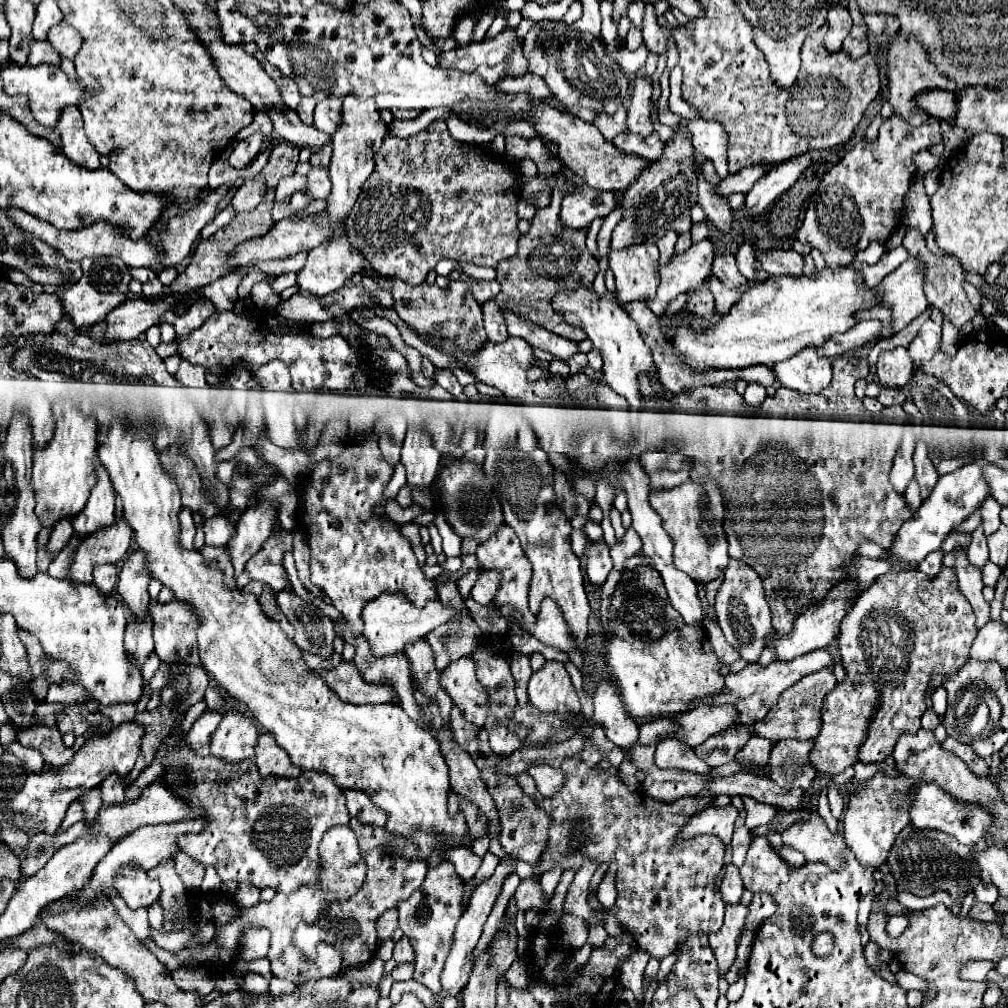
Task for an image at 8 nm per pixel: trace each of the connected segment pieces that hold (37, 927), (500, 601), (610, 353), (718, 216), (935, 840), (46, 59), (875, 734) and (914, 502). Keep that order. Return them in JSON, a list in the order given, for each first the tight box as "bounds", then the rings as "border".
[{"bounds":[13,921,59,949],"border":[[[37,921],[29,931],[25,931],[21,937],[15,937],[13,941],[17,943],[17,947],[33,949],[33,947],[39,947],[39,945],[45,945],[45,943],[53,943],[55,935],[59,935],[59,933],[47,929],[45,925],[41,925],[41,921]]]},{"bounds":[477,525,533,623],"border":[[[503,525],[497,535],[493,535],[489,541],[485,541],[485,545],[477,547],[477,561],[481,563],[483,569],[493,569],[501,575],[501,585],[499,585],[499,591],[493,599],[495,607],[501,607],[501,605],[511,605],[513,611],[521,613],[523,617],[523,623],[533,623],[533,615],[529,611],[529,603],[527,603],[527,593],[529,593],[529,579],[533,575],[533,569],[531,569],[531,563],[529,559],[525,557],[521,545],[519,545],[519,539],[515,535],[515,531],[509,527],[509,525]]]},{"bounds":[553,285,665,409],"border":[[[577,285],[575,289],[569,289],[569,291],[557,291],[557,295],[553,299],[553,309],[559,315],[563,315],[567,323],[571,323],[573,327],[579,327],[587,333],[593,347],[603,357],[603,379],[607,381],[607,385],[613,391],[617,391],[619,395],[623,395],[629,401],[631,409],[643,409],[643,395],[639,391],[639,375],[649,375],[649,379],[655,383],[657,401],[659,403],[665,401],[665,391],[657,379],[653,355],[651,355],[649,347],[645,345],[645,341],[641,339],[633,319],[617,303],[615,293],[605,291],[605,295],[597,297],[597,293],[593,289],[589,289],[585,285]]]},{"bounds":[695,157,733,233],"border":[[[695,157],[695,167],[697,167],[697,179],[699,179],[699,205],[703,207],[707,219],[721,231],[721,233],[727,233],[731,229],[731,223],[733,223],[733,213],[729,209],[729,203],[727,203],[727,197],[723,195],[717,195],[713,191],[713,185],[705,181],[703,177],[703,157]]]},{"bounds":[889,825,989,907],"border":[[[907,825],[889,853],[889,867],[893,869],[893,877],[901,889],[917,897],[929,897],[935,891],[947,891],[951,899],[961,907],[965,895],[969,891],[975,891],[981,879],[981,869],[973,859],[973,851],[985,851],[985,847],[989,847],[985,839],[981,843],[975,843],[973,847],[967,847],[941,831],[917,831],[911,825]]]},{"bounds":[29,41,61,67],"border":[[[33,41],[31,43],[31,51],[29,51],[29,65],[53,65],[59,67],[61,65],[61,55],[57,55],[57,51],[53,51],[53,45],[49,41]]]},{"bounds":[839,569,977,763],"border":[[[941,569],[935,579],[929,579],[921,571],[907,573],[885,573],[877,583],[867,587],[857,603],[849,609],[841,623],[839,651],[847,675],[867,675],[874,685],[881,689],[881,707],[875,713],[865,745],[859,751],[861,763],[877,763],[891,755],[897,739],[903,733],[917,733],[921,729],[921,715],[925,713],[925,689],[931,681],[931,675],[951,675],[959,671],[969,659],[969,649],[977,635],[975,615],[969,607],[969,601],[959,591],[957,575],[953,569]]]},{"bounds":[905,479,921,511],"border":[[[913,479],[911,481],[911,485],[907,487],[907,491],[905,491],[905,501],[907,501],[907,505],[909,505],[909,509],[911,511],[917,511],[917,507],[921,507],[921,499],[919,499],[919,485],[917,485],[917,481]]]}]

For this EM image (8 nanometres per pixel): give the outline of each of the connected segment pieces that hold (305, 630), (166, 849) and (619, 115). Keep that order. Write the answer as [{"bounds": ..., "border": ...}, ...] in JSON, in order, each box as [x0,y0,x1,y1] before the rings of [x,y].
[{"bounds":[277,591,333,657],"border":[[[291,591],[277,593],[277,605],[281,613],[287,617],[291,625],[295,625],[297,635],[293,641],[299,649],[305,649],[319,657],[331,657],[333,655],[333,621],[325,617],[317,607],[311,603],[299,599]]]},{"bounds":[75,819,205,907],"border":[[[193,819],[193,821],[181,821],[181,823],[171,823],[171,825],[149,825],[149,827],[141,827],[137,831],[133,831],[131,835],[127,835],[125,839],[121,839],[107,855],[105,859],[101,859],[101,863],[95,867],[95,873],[91,877],[91,881],[79,891],[79,897],[75,899],[77,905],[85,907],[93,901],[93,893],[95,891],[101,891],[103,887],[113,887],[113,881],[117,877],[117,871],[123,863],[137,863],[139,867],[143,867],[145,871],[157,867],[161,861],[167,861],[167,859],[173,859],[179,851],[177,847],[177,839],[181,835],[187,835],[187,833],[197,833],[197,831],[203,831],[203,825],[205,825],[205,819]]]},{"bounds":[593,107,627,141],"border":[[[619,107],[619,111],[613,115],[605,115],[603,111],[599,111],[597,117],[593,119],[593,125],[611,141],[615,135],[627,131],[625,121],[627,121],[627,111],[625,111],[625,107]]]}]

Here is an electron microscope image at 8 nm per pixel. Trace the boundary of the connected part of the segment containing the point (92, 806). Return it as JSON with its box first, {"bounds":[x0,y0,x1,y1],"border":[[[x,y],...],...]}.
{"bounds":[81,789,101,821],"border":[[[93,789],[93,791],[89,791],[87,795],[83,795],[83,797],[81,797],[81,803],[85,805],[85,815],[87,815],[87,821],[95,821],[95,817],[99,815],[99,809],[101,809],[99,789]]]}

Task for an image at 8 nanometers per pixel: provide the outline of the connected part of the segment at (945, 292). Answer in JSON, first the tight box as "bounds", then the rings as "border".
{"bounds":[903,229,975,329],"border":[[[907,229],[907,235],[903,239],[903,247],[909,251],[911,257],[921,259],[921,263],[925,263],[925,297],[929,301],[931,307],[937,307],[945,319],[949,319],[957,329],[961,329],[965,323],[969,323],[975,317],[975,309],[969,303],[965,291],[963,291],[963,267],[957,261],[957,257],[953,255],[945,255],[945,257],[937,257],[933,255],[927,247],[925,247],[925,239],[919,235],[919,231],[915,229]]]}

